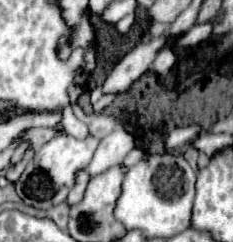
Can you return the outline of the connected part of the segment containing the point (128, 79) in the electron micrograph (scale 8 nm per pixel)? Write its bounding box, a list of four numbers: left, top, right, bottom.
[103,35,169,95]

